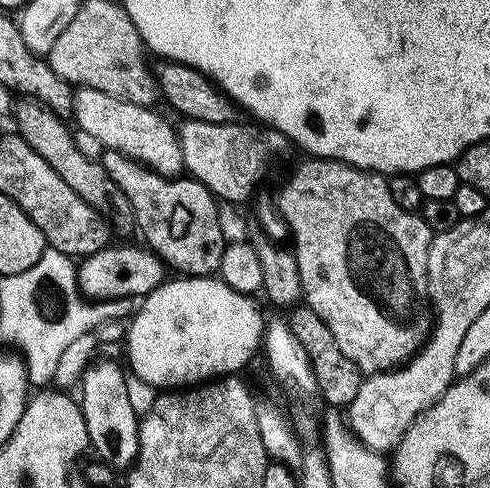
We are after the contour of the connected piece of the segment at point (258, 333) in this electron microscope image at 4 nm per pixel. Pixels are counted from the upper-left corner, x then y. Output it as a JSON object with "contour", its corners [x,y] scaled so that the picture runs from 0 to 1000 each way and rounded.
{"contour":[[[380,566],[376,570],[345,570],[335,582],[324,584],[308,602],[286,617],[288,633],[265,654],[259,664],[259,678],[251,695],[251,711],[263,719],[263,746],[269,768],[290,779],[292,785],[310,787],[320,799],[369,799],[380,791],[402,791],[412,783],[424,783],[437,775],[490,764],[492,752],[514,734],[527,727],[529,715],[537,705],[541,686],[543,650],[533,650],[533,639],[524,633],[524,623],[514,605],[498,598],[482,598],[471,586],[463,586],[449,570],[435,566]]]}

